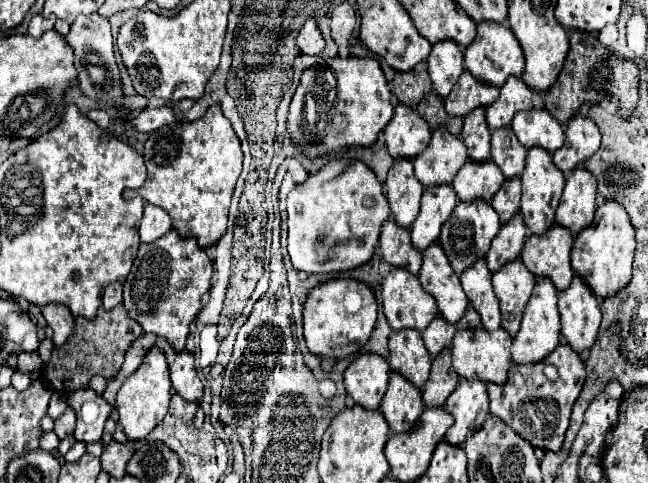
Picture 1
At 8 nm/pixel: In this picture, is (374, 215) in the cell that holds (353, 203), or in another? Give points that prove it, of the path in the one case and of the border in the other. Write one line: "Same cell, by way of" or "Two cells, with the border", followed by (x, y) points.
Same cell, by way of (361, 212)

